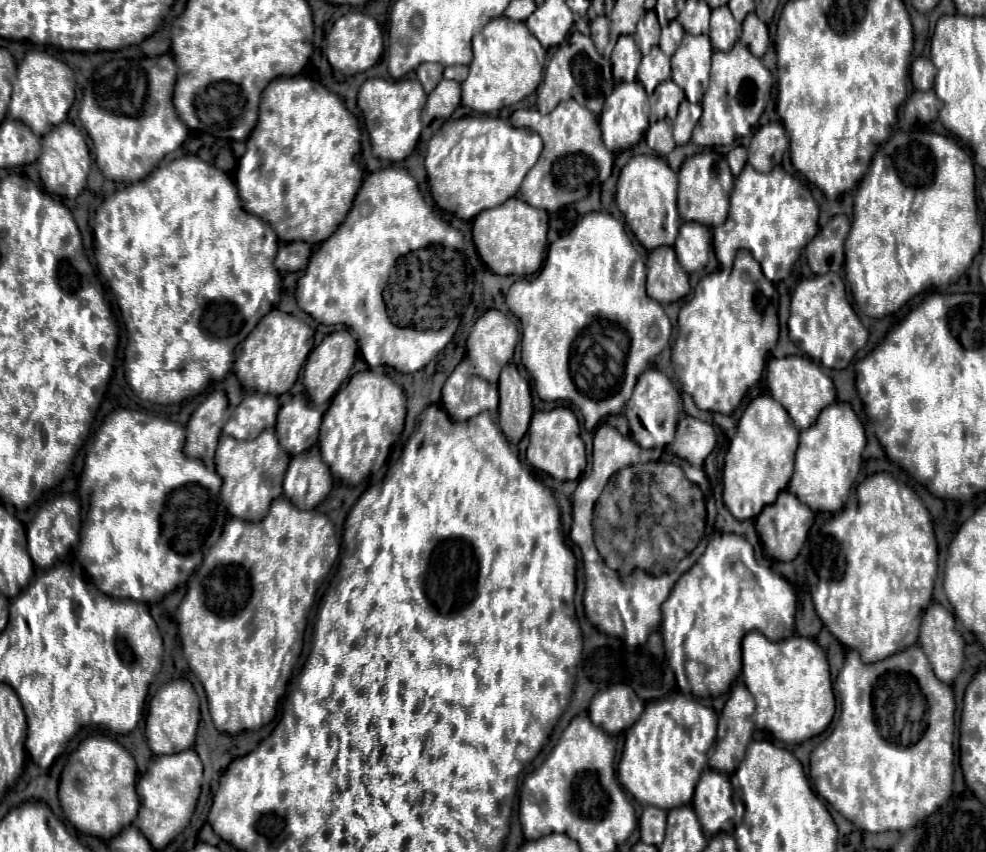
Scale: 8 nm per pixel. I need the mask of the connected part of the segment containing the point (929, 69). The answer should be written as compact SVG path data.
M917 58L911 64L911 82L917 90L931 90L935 80L935 66L929 58Z

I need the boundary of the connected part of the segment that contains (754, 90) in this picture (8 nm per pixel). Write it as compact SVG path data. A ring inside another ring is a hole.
M737 42L729 52L715 52L712 55L711 84L701 104L687 100L689 118L693 122L693 129L695 127L691 140L699 146L717 146L717 144L733 144L737 138L751 134L769 102L771 86L773 86L771 72L761 64L757 56L751 56L751 52L743 48L743 44Z

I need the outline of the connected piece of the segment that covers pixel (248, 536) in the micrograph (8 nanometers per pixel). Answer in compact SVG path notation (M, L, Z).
M287 498L273 500L269 514L259 524L251 524L251 522L237 520L237 518L231 518L225 524L221 538L205 554L203 564L197 568L195 576L189 580L191 592L187 590L185 598L177 606L177 624L179 624L179 638L181 638L181 644L183 644L183 654L185 654L187 662L189 662L189 666L191 666L191 670L195 672L195 676L199 678L199 682L205 688L205 694L207 694L207 700L209 700L209 712L211 712L211 718L213 718L215 728L219 732L239 734L239 732L245 732L245 730L259 730L261 726L269 724L275 718L278 703L286 695L286 689L292 677L294 663L301 652L303 633L305 624L307 624L307 612L309 612L309 609L315 601L315 594L317 594L319 584L329 574L329 570L331 570L331 566L337 560L338 555L339 540L335 536L333 522L325 514L321 514L317 510L299 510L299 508L295 508Z

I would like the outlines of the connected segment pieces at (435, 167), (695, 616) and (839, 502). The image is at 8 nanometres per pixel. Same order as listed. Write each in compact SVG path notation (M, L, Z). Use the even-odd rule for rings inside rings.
M468 115L447 120L429 140L425 168L431 194L439 208L453 212L463 220L475 218L487 208L503 204L517 194L523 176L531 170L543 142L529 128L515 128L501 118L489 115Z
M714 534L689 571L677 580L661 606L664 648L677 686L685 696L691 696L691 690L701 698L719 696L741 673L741 643L747 632L759 630L771 642L795 634L797 598L783 576L755 562L751 544L739 534Z
M835 402L827 406L819 420L801 432L795 472L787 490L793 492L803 504L819 512L837 512L845 506L851 484L861 468L861 452L865 448L865 430L847 402Z

